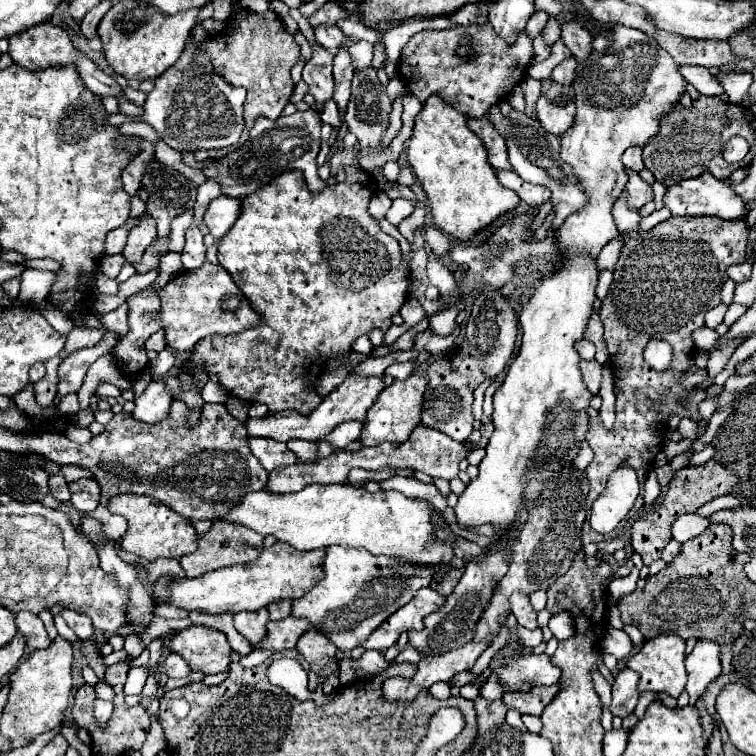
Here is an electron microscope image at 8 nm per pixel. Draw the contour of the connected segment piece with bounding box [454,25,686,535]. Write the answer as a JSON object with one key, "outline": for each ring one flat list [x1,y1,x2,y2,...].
{"outline":[[618,25,608,31,608,39,610,47,602,51,602,55,600,51,592,51,584,63,576,65,576,77,572,83,576,95,576,119,574,125,560,137,560,157,564,163,572,165,574,175,578,177,578,185,588,195,588,203,580,211,568,215,562,227,554,231,558,251,562,253,562,265,556,275,550,275,542,281,518,317,524,331,522,345,506,373,502,387,494,395,492,421,496,429,486,447,486,457,478,467,480,475,470,481,466,491,460,495,458,505,454,507,460,527,480,527,484,523,492,523,498,535,508,535,512,525,516,531,516,523,524,523,526,519,522,497,530,501,538,499,538,481,548,481,548,477,554,477,562,465,574,461,578,447,588,431,586,407,592,399,592,393,582,383,582,373,578,367,580,355,574,343,584,339,584,331,596,301,596,255,610,239,618,237,618,229,612,219,612,203,622,195,628,181,620,157,628,147,644,147,652,137,656,137,660,131,660,117,668,115,668,111,672,111,674,105,680,103,680,97,686,93,686,79,678,71,680,65,656,43,654,37,648,37,638,29]]}

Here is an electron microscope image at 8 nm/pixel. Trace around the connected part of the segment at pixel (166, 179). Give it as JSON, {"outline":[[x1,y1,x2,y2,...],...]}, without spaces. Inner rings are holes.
{"outline":[[156,159,148,165,142,185,150,195,146,211,156,219,158,237,168,237,172,219,194,207,196,185,180,171,166,169]]}

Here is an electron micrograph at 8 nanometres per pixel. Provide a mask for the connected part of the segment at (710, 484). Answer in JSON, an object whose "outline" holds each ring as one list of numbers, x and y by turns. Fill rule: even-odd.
{"outline":[[710,459,704,467,684,467,680,469,674,479,670,481,668,485,668,491,654,503,654,507,650,507,648,513,644,513,642,519,638,519,634,525,632,525,632,539,630,539,630,545,634,551,638,551,644,559,644,565,650,565,652,561,660,559,662,555,662,549,666,547,666,543,672,539,670,535,670,529,672,529,672,523,684,515,684,513,694,513,698,507,702,507,704,503,712,501,714,497,720,497,720,495,726,495,730,493,738,483,738,477,732,475,726,467,722,467,720,463,716,463,714,459]]}

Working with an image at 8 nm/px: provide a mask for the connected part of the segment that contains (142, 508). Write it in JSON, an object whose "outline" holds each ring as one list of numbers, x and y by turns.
{"outline":[[118,495,108,503,108,511,126,517,128,531,122,537,122,547,134,555,140,555,140,557,146,557,148,561,154,561,158,557,178,559,182,555,196,551,198,533,194,531,190,519,176,515,170,507,156,503,156,499,148,499,142,495]]}

